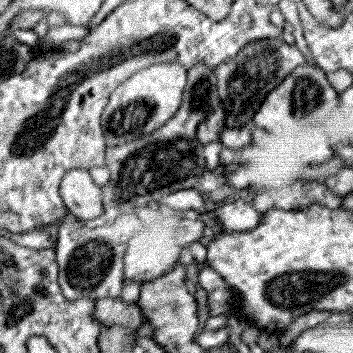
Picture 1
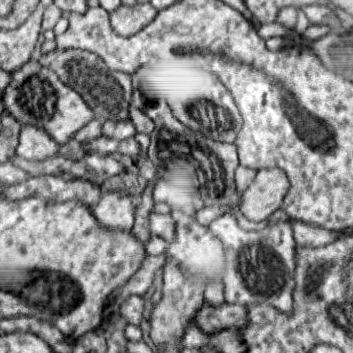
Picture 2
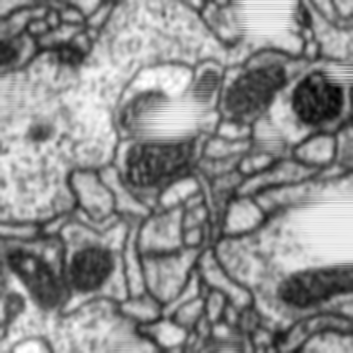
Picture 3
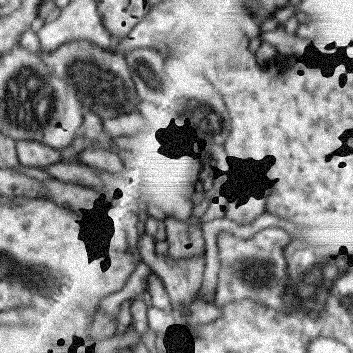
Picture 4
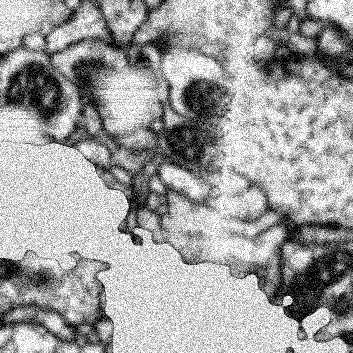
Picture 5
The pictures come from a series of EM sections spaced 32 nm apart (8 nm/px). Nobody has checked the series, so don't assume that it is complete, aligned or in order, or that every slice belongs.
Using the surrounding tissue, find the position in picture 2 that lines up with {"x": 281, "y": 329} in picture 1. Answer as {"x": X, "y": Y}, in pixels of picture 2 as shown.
{"x": 65, "y": 338}

